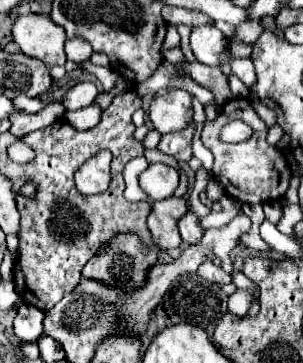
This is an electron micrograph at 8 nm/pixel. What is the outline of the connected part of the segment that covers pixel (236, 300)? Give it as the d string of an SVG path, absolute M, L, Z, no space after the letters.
M236 290L228 300L228 310L236 316L246 316L250 310L250 304L252 304L252 296L248 294L248 290L242 290L242 292Z

